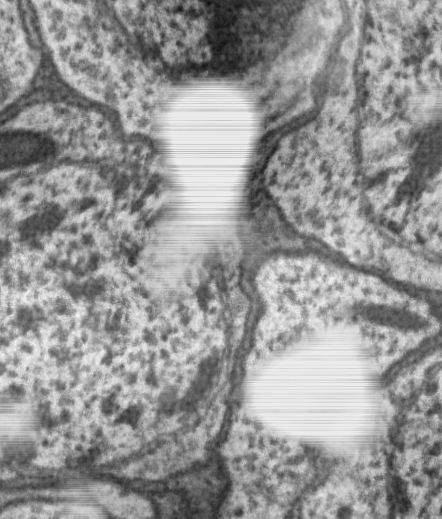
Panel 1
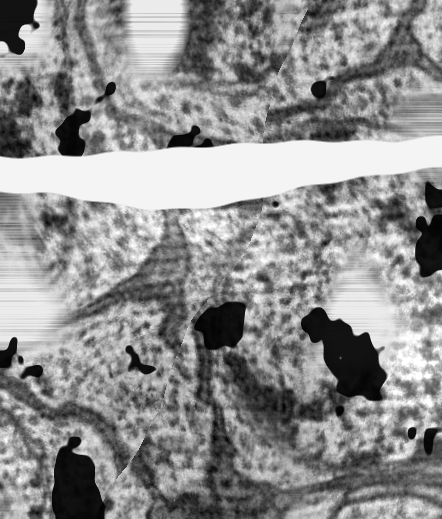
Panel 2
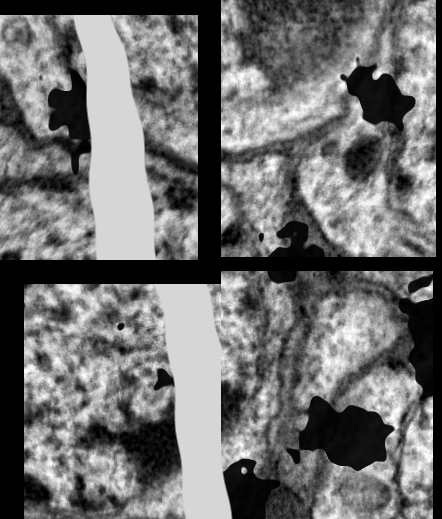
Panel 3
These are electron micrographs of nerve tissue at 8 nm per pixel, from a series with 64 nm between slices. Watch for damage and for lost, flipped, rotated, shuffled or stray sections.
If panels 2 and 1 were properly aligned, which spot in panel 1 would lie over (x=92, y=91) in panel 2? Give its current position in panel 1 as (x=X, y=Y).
(x=341, y=96)

